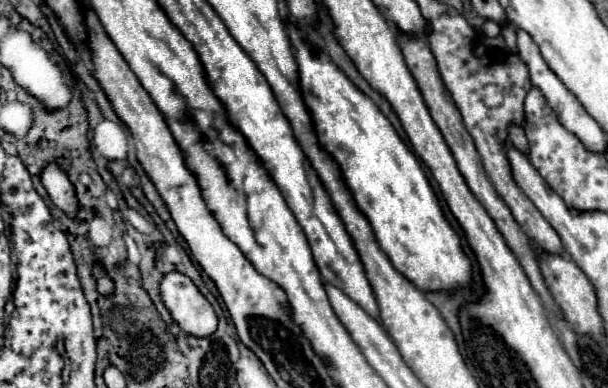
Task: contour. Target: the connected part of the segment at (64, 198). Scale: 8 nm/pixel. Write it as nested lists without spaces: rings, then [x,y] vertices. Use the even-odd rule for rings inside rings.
[[[49,164],[43,174],[41,174],[43,186],[49,192],[51,200],[55,202],[57,208],[61,208],[63,212],[67,212],[69,216],[75,216],[77,212],[77,198],[73,192],[73,184],[69,182],[67,174],[59,170],[57,164]]]

